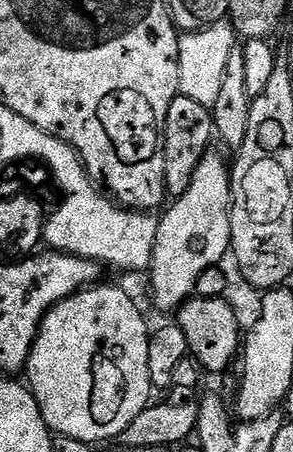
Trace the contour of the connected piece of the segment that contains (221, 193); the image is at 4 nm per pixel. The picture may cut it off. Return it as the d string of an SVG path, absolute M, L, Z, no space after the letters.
M211 149L206 152L200 165L196 165L196 173L192 173L192 185L188 185L185 193L177 196L158 219L156 249L152 253L148 278L154 290L154 303L162 311L177 312L195 294L200 275L209 267L219 266L223 262L221 259L225 255L227 258L231 250L231 168L216 151Z

